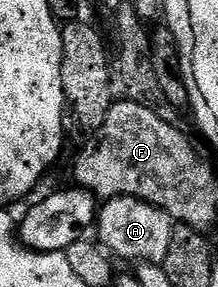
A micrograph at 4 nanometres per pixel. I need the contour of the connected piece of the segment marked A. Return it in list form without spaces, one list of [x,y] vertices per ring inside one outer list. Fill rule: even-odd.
[[[118,195],[115,199],[106,200],[97,211],[98,242],[112,256],[120,255],[123,259],[135,259],[139,263],[162,264],[169,253],[172,226],[173,220],[163,208],[131,195]]]

